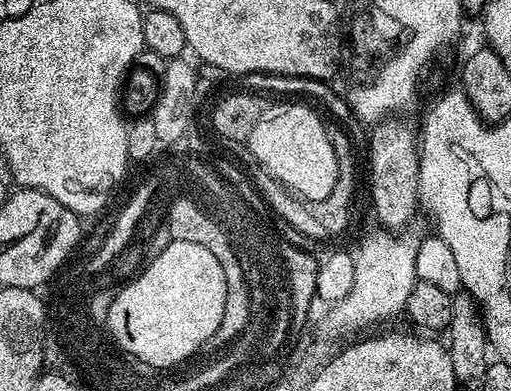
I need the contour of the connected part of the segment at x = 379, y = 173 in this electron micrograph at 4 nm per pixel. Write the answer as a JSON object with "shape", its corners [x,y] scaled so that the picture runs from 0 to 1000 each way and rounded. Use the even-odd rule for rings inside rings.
{"shape":[[[765,297],[734,320],[732,332],[724,343],[724,506],[732,514],[732,547],[740,555],[742,581],[753,583],[763,593],[787,593],[795,575],[810,558],[810,545],[816,537],[822,537],[822,499],[818,491],[818,442],[822,440],[822,409],[818,407],[818,366],[822,361],[820,335],[814,330],[814,322],[808,322],[802,312],[793,312],[793,299],[787,297]]]}

